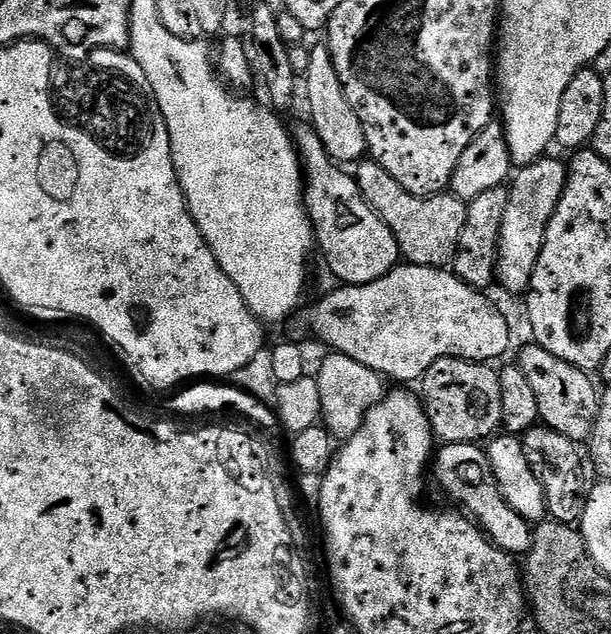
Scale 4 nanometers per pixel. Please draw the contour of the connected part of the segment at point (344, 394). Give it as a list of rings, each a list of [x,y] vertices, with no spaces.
[[[327,352],[322,366],[316,371],[319,385],[320,421],[326,426],[335,442],[346,441],[360,429],[371,406],[382,400],[384,396],[384,378],[382,374],[372,371],[372,367],[364,367],[364,363],[356,363],[343,353]]]

